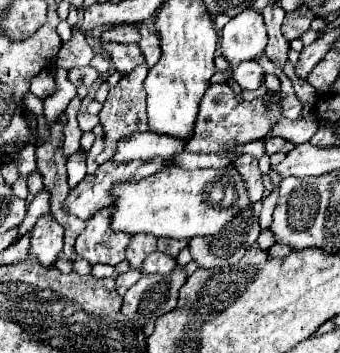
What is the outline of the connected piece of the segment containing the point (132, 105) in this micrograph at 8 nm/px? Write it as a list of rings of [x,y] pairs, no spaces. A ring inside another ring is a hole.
[[[139,64],[133,72],[125,74],[117,86],[113,90],[109,90],[109,96],[103,104],[103,110],[99,112],[99,118],[101,118],[101,124],[105,128],[105,150],[97,156],[97,164],[103,164],[107,160],[113,158],[115,150],[117,150],[117,142],[133,132],[147,132],[149,130],[149,124],[147,124],[147,112],[145,112],[145,88],[143,88],[143,82],[145,82],[145,76],[147,76],[149,68],[147,64]]]

